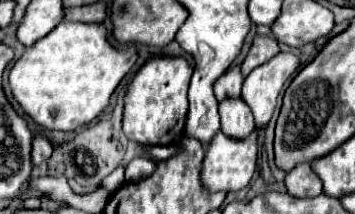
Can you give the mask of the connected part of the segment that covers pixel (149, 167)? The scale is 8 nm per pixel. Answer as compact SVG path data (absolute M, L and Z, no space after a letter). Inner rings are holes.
M134 158L126 166L126 180L140 180L144 176L150 176L154 172L154 160L150 158Z

